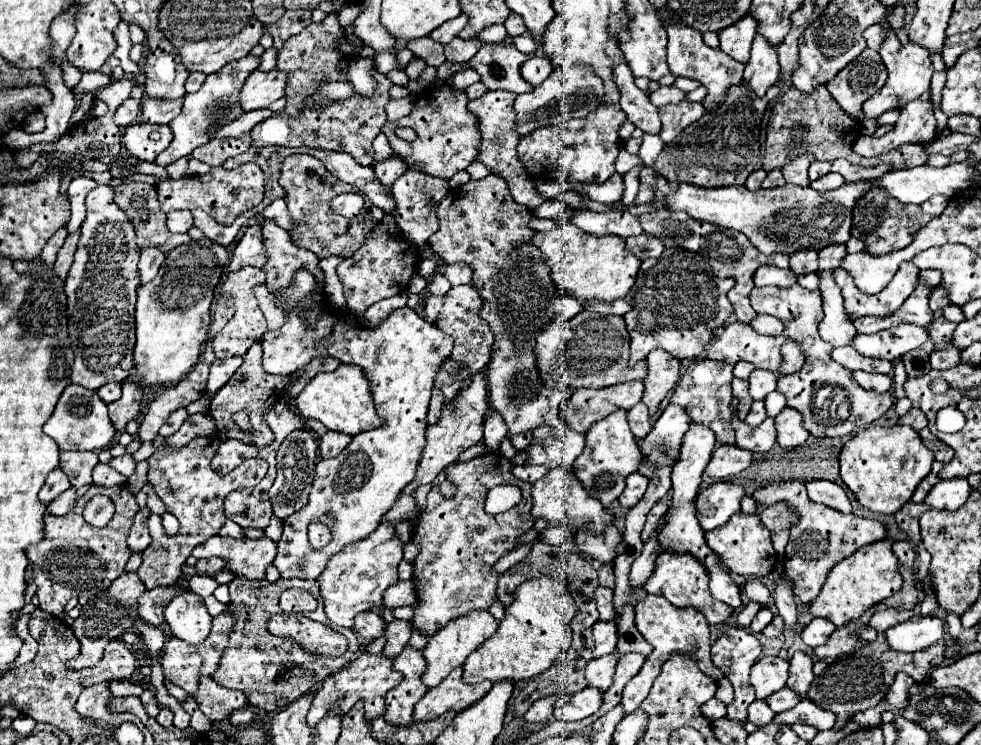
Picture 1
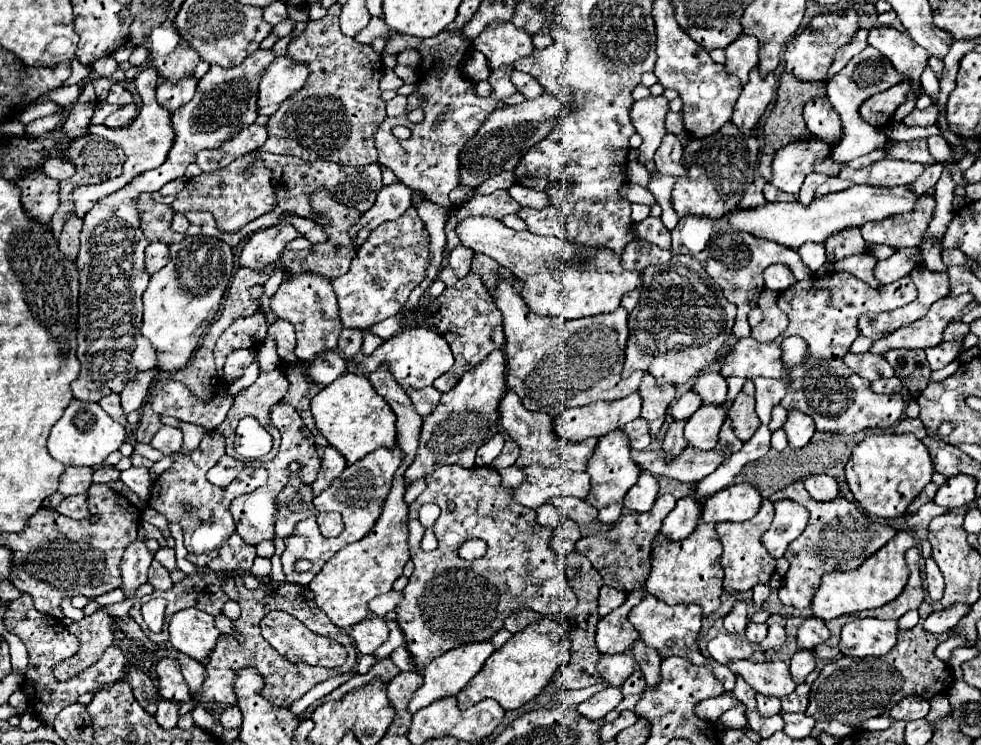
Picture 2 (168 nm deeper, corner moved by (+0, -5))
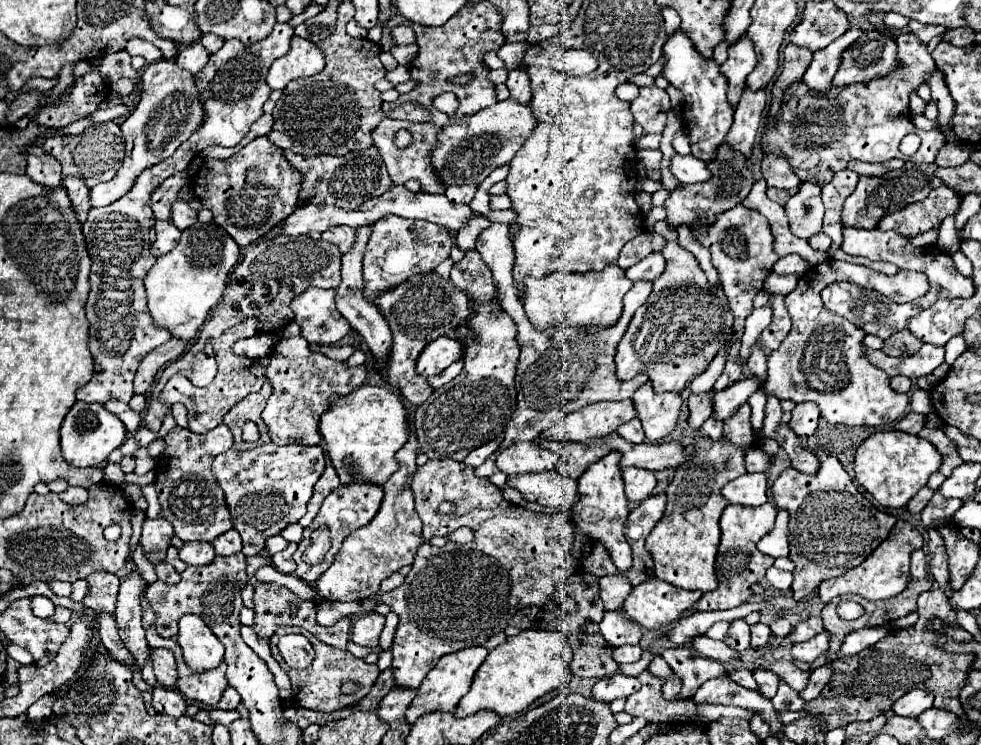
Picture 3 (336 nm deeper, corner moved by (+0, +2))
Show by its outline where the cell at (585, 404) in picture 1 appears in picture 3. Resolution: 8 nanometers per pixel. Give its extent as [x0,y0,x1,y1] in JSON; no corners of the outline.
[540,400,636,442]

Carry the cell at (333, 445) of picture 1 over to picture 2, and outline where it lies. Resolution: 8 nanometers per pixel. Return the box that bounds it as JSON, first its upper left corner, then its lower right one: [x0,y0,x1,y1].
[312,445,346,495]

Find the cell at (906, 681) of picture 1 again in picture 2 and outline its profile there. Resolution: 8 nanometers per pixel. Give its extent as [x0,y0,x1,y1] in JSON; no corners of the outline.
[890,697,928,721]

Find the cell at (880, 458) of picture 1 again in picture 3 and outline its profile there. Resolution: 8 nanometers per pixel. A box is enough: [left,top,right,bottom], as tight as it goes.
[854,432,940,508]

